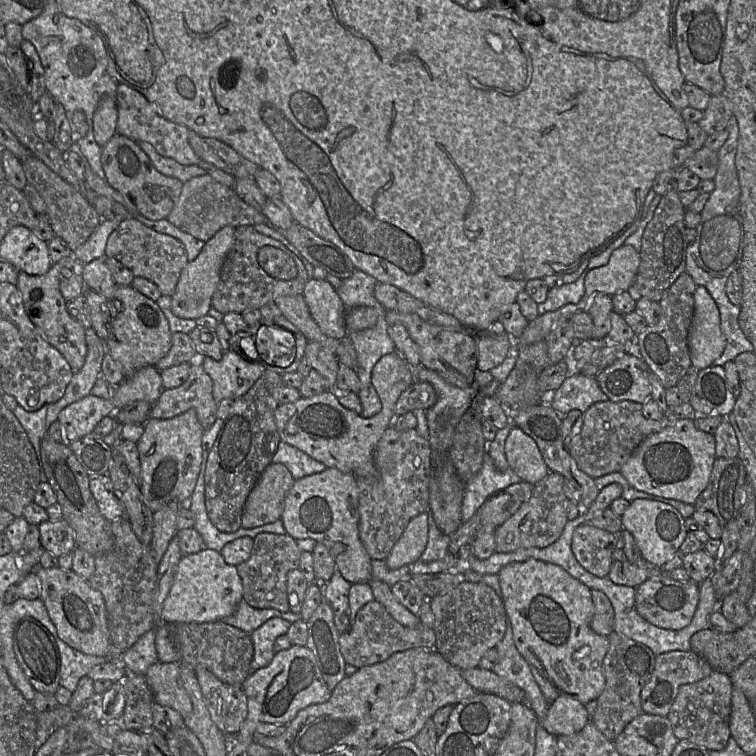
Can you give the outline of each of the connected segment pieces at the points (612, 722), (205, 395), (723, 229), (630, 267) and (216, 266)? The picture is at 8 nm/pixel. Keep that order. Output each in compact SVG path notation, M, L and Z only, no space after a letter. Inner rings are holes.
M615 631L608 638L609 648L603 659L605 686L596 699L590 721L606 738L614 741L633 719L644 713L641 691L654 671L656 655L646 645Z
M195 354L191 362L190 374L188 379L182 385L164 389L159 399L152 405L149 412L149 418L156 419L170 419L178 416L187 410L194 409L196 411L197 418L204 430L209 429L217 417L218 403L213 398L213 382L209 375L205 372L203 366L196 361L200 354Z
M732 115L728 121L728 138L718 151L718 169L714 177L715 187L701 212L701 220L696 229L694 243L686 252L686 272L697 285L705 287L715 300L720 312L720 324L726 340L722 355L712 366L721 366L733 361L742 352L753 352L753 345L742 332L738 316L740 306L730 302L725 291L728 277L738 271L743 252L743 227L739 212L740 185L735 167L735 154L738 139L738 124Z
M622 245L610 256L604 266L590 270L585 278L585 294L578 303L580 309L587 309L597 294L613 296L628 291L635 283L640 264L640 254L631 245Z
M225 226L211 239L205 242L199 255L187 263L177 282L175 292L171 296L171 311L181 319L198 319L208 314L211 308L212 296L220 281L220 271L225 258L234 242L235 228Z

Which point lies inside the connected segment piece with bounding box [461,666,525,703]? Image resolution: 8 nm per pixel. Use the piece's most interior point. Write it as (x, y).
(485, 681)

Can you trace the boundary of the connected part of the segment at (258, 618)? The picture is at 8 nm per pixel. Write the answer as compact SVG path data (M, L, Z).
M241 601L236 611L232 615L222 619L221 622L251 633L273 617L283 618L290 623L302 619L299 612L294 613L291 610L288 612L280 612L276 609L256 609L245 601Z

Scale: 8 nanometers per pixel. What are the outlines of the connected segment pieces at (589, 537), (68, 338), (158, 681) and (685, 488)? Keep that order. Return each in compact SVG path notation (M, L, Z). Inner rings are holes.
M584 523L574 530L571 549L586 571L603 578L608 577L616 543L616 534Z
M71 253L56 264L52 264L48 272L43 275L30 275L19 271L16 284L28 317L46 341L64 357L74 372L82 368L87 355L85 328L66 309L66 300L60 292L60 272L76 261L79 260Z
M180 663L152 665L146 672L145 680L155 702L176 710L183 718L192 713L192 701L180 682Z
M683 419L665 423L661 431L646 438L620 473L639 491L694 505L708 484L715 459L714 436L697 429L694 420Z

